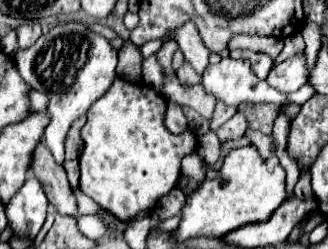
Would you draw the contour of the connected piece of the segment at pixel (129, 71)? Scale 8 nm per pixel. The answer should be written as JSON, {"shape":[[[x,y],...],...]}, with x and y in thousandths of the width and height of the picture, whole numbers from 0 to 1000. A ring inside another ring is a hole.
{"shape":[[[378,165],[366,197],[366,245],[354,269],[360,309],[378,309],[384,325],[433,325],[433,221],[427,197],[402,165]]]}

